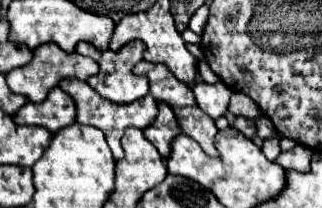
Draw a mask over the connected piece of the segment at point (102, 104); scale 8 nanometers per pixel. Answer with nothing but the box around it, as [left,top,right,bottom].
[58,78,158,160]

